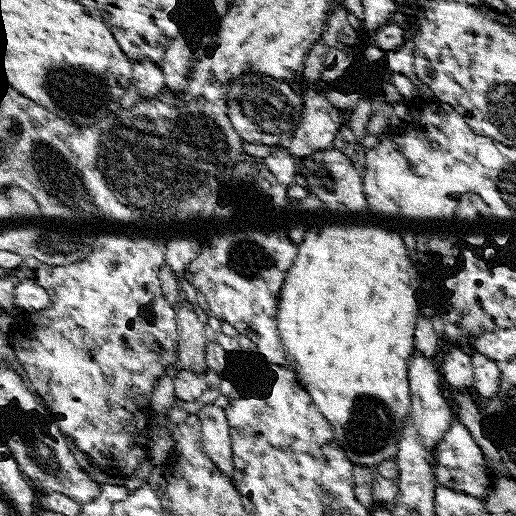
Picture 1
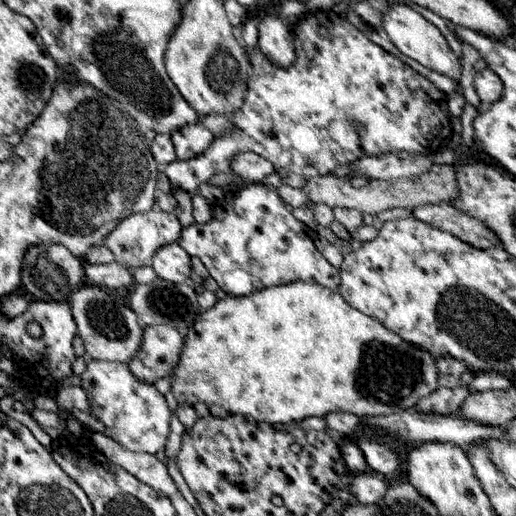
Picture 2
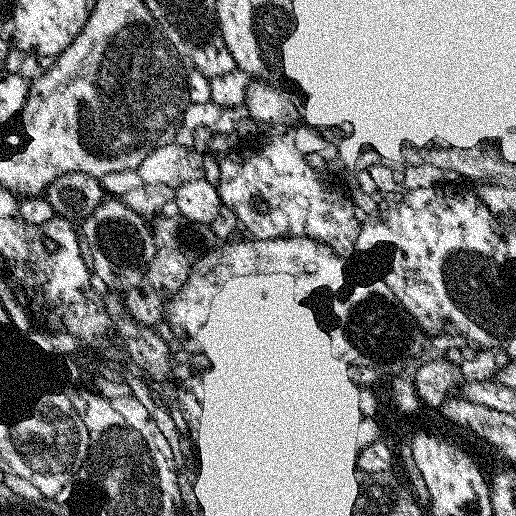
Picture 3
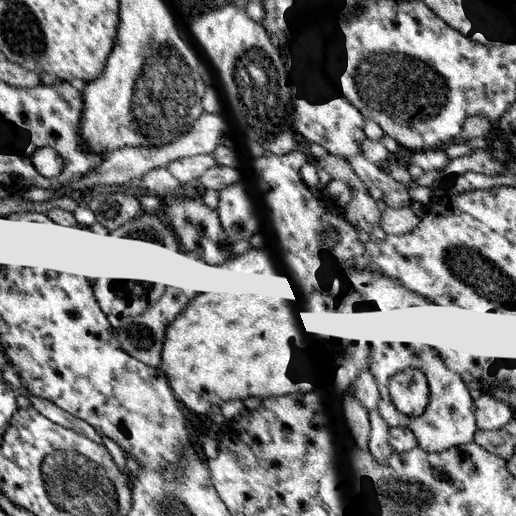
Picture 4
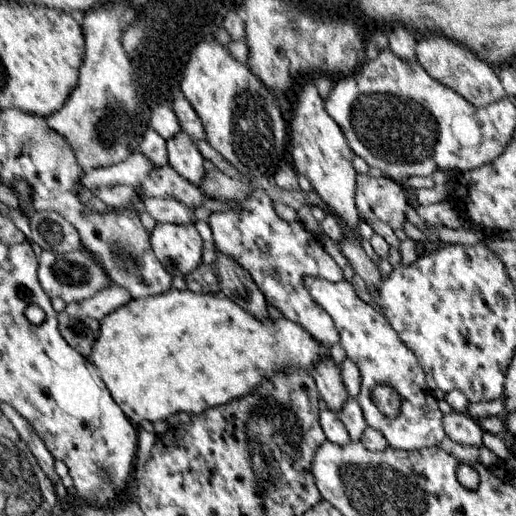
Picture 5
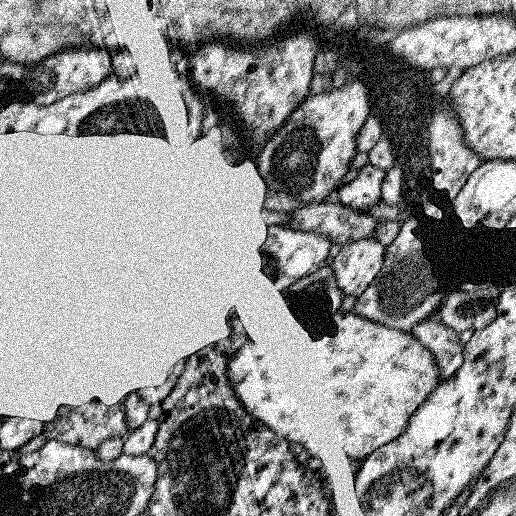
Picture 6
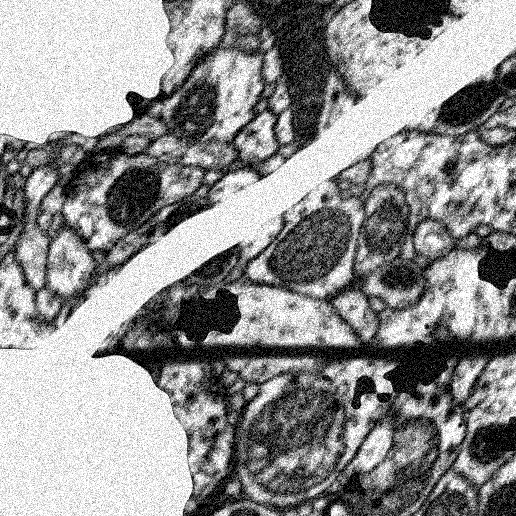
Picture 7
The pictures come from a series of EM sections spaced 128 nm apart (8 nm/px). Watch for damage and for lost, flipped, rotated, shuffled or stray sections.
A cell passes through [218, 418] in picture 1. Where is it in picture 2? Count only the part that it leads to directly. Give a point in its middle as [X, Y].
[445, 217]

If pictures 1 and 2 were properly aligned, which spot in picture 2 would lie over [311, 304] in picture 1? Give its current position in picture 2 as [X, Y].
[283, 309]

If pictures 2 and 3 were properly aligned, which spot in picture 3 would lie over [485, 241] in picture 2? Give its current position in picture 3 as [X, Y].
[508, 213]

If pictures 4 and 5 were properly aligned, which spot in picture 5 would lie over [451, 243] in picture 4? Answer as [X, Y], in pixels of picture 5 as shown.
[417, 285]

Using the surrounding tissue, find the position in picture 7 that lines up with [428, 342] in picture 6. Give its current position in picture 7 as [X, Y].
[335, 309]

